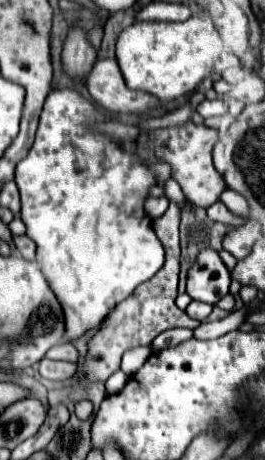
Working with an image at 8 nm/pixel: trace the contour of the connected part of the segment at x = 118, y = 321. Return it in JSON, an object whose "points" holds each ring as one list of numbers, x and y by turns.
{"points":[[171,202,167,212,153,220,153,228,159,236,159,240,165,246,165,264,163,268,145,284,137,286,137,292,131,294,127,300,115,306,111,314,101,322,101,328,95,332,95,336,87,342,87,356,83,364,83,374,79,378,79,384,87,382,101,382,107,380,113,372,119,370,119,362,125,350,135,346,145,346,155,340,157,334,169,330,169,328,191,328,195,330,201,322,187,316,185,310,179,310,175,304,177,298,177,278,179,278,179,224,181,224,181,206,177,202]]}

